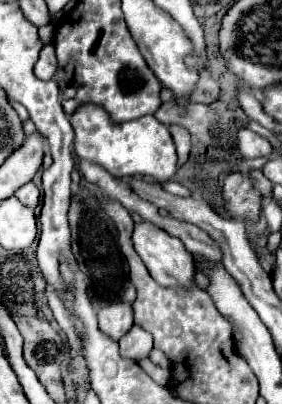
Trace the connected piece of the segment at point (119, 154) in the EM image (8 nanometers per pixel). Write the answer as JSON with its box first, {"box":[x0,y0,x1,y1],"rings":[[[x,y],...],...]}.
{"box":[69,103,177,183],"rings":[[[81,103],[69,115],[69,123],[75,129],[75,153],[77,153],[77,157],[79,159],[89,159],[91,163],[101,165],[113,177],[145,175],[145,177],[153,177],[153,181],[157,181],[157,183],[163,183],[163,181],[169,181],[175,175],[175,171],[177,171],[177,151],[175,151],[175,143],[173,143],[171,131],[169,131],[167,125],[159,123],[153,115],[143,115],[141,119],[133,119],[129,123],[113,123],[109,113],[105,109],[101,109],[99,105]]]}

